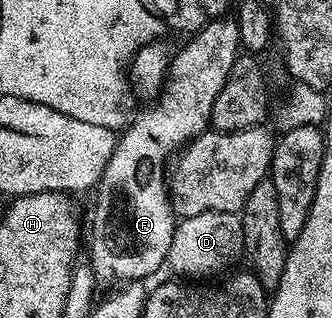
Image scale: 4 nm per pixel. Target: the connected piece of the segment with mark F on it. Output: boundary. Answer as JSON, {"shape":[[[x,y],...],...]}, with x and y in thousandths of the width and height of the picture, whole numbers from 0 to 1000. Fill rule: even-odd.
{"shape":[[[696,53],[636,63],[566,123],[575,126],[518,182],[485,296],[452,330],[434,333],[443,340],[410,374],[404,365],[367,403],[340,481],[310,535],[310,553],[298,560],[292,597],[283,604],[286,667],[274,676],[268,830],[301,893],[334,890],[343,877],[431,884],[440,881],[440,865],[461,862],[479,836],[488,843],[500,830],[509,758],[521,758],[533,698],[533,679],[515,657],[515,632],[503,610],[503,487],[524,491],[542,465],[627,409],[642,355],[642,318],[654,318],[654,292],[666,292],[666,267],[678,267],[690,217],[702,217],[702,192],[726,167],[714,79]]]}

